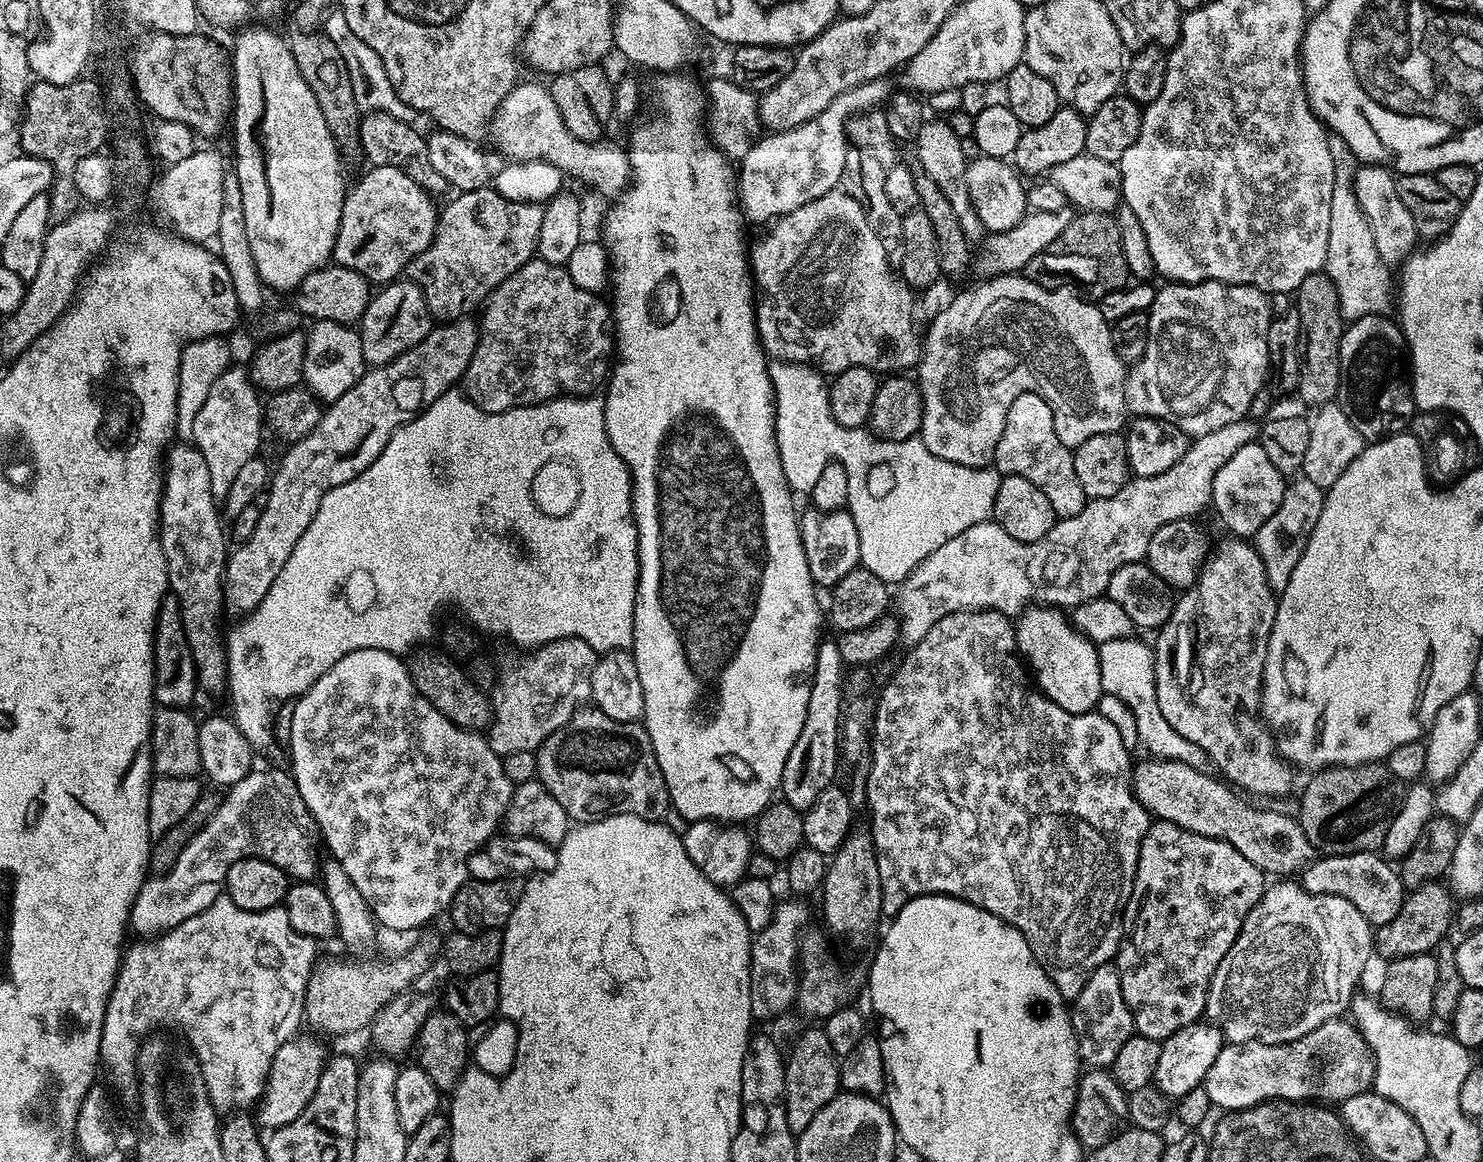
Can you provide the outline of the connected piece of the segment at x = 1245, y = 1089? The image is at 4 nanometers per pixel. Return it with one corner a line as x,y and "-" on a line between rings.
1337,1018
1322,1022
1322,1026
1301,1040
1285,1044
1268,1044
1265,1040
1225,1043
1202,1086
1212,1105
1227,1113
1254,1107
1266,1100
1308,1102
1319,1098
1324,1102
1328,1099
1342,1102
1354,1094
1369,1091
1375,1073
1376,1062
1360,1029
1351,1019

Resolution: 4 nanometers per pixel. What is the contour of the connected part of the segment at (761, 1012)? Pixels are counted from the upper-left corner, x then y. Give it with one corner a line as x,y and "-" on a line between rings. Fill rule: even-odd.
796,898
777,903
772,911
772,921
752,941
750,962
750,1002
752,1015
757,1021
772,1020
779,1012
793,1007
798,987
798,957
802,943
804,923
808,920
808,908

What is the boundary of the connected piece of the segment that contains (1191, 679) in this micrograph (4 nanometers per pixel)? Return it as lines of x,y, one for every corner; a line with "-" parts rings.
1244,538
1227,539
1217,546
1216,553
1214,548
1205,559
1195,584
1181,595
1185,595
1181,600
1179,597
1175,601
1172,616
1164,623
1160,644
1168,650
1174,649
1174,658
1155,659
1157,702
1170,726
1187,741
1201,747
1207,759
1216,763
1215,771
1229,785
1256,796
1284,796
1292,788
1294,768
1280,755
1275,735
1262,719
1260,706
1266,650
1278,596
1266,582
1266,566
1262,566
1255,547

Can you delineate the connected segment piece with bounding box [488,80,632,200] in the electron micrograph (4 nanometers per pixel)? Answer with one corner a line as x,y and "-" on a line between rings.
526,80
517,83
510,94
499,104
498,110
490,119
488,136
490,140
492,138
493,144
504,156
503,159
513,162
545,160
569,177
572,175
590,182
591,186
606,198
619,199
632,180
629,153
624,148
620,149
616,143
608,141
608,138
601,138
593,142
574,138
566,129
565,123
562,122
557,103
554,102
551,89
547,85
542,86
536,82
526,82

